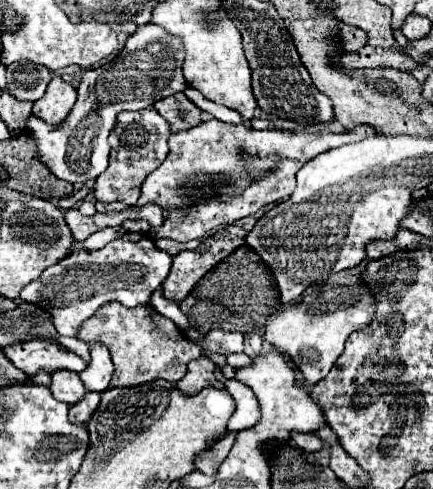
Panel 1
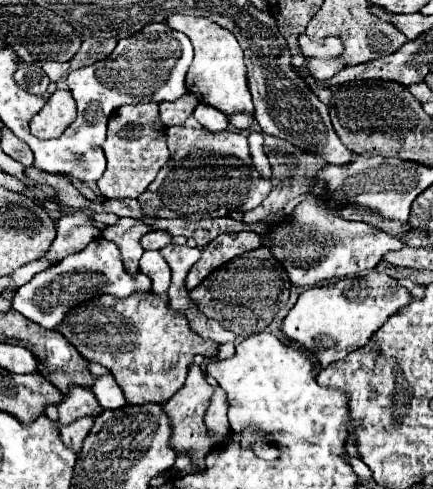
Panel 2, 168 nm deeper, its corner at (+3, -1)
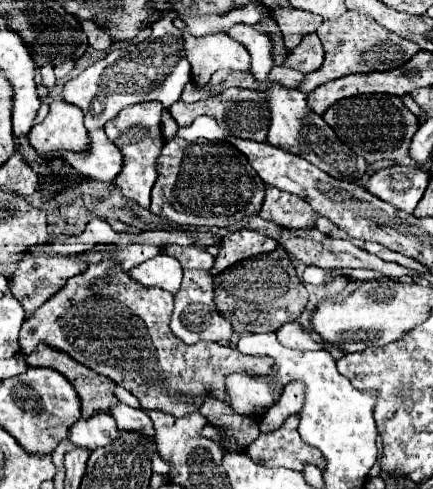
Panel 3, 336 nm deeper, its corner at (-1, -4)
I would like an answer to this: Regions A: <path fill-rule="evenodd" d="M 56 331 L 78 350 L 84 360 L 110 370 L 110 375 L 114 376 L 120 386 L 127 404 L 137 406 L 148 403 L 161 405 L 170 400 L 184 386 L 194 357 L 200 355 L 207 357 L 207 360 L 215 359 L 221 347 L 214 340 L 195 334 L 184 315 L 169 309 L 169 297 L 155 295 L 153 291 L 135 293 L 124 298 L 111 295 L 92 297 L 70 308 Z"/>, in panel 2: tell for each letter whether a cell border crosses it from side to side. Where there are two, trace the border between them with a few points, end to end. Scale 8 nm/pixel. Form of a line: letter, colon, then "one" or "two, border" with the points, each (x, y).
A: one

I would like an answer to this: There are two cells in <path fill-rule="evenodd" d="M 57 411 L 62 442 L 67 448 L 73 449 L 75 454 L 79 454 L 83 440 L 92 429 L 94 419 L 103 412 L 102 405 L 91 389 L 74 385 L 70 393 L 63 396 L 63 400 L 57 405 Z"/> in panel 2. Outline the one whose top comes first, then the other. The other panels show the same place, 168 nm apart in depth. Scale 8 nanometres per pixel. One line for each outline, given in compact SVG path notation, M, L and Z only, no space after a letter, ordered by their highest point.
M74 385L70 393L63 396L63 400L57 405L57 411L59 414L58 425L67 426L86 416L96 419L102 414L103 408L91 389Z
M86 416L80 418L80 420L75 420L73 424L67 426L58 425L62 442L67 448L73 449L75 454L79 454L83 440L85 440L86 436L90 433L93 424L93 417Z

